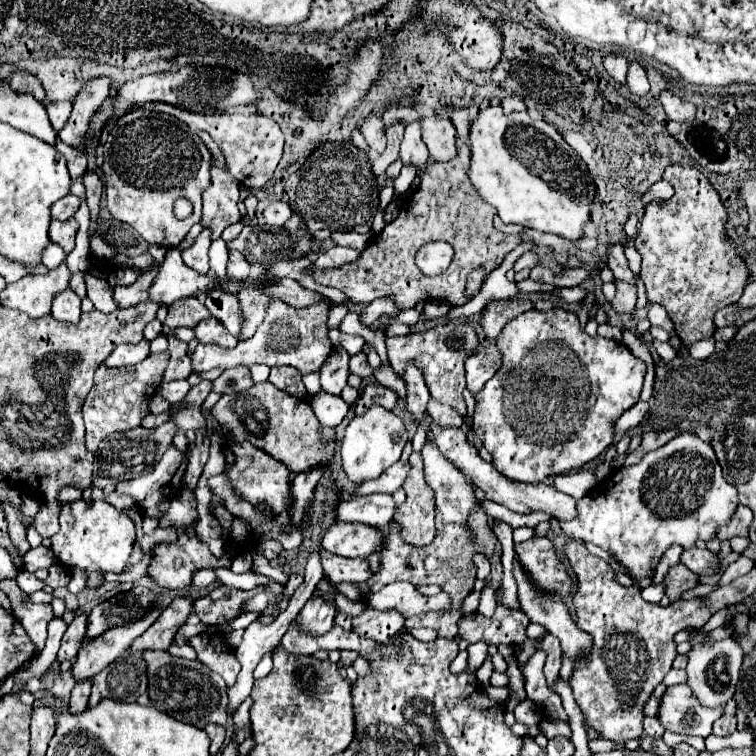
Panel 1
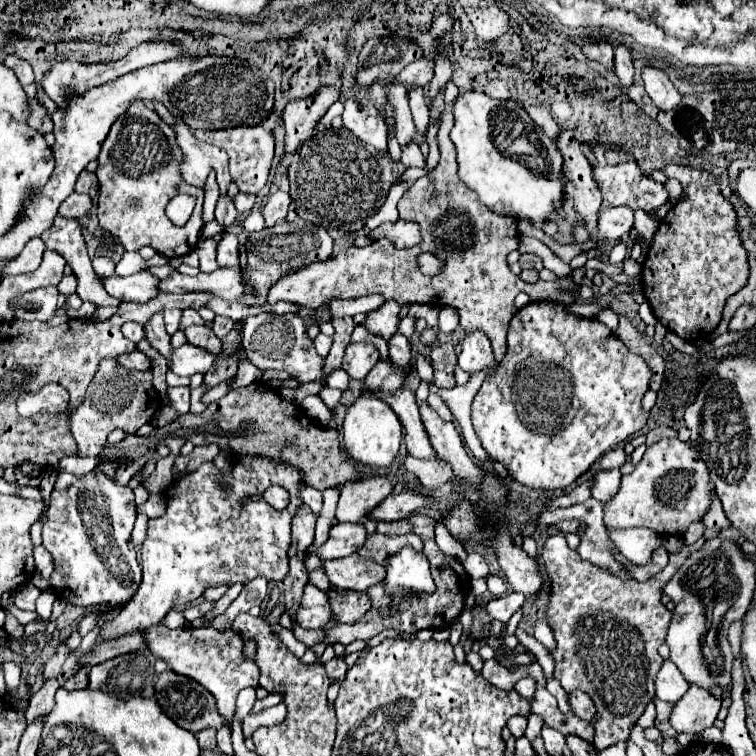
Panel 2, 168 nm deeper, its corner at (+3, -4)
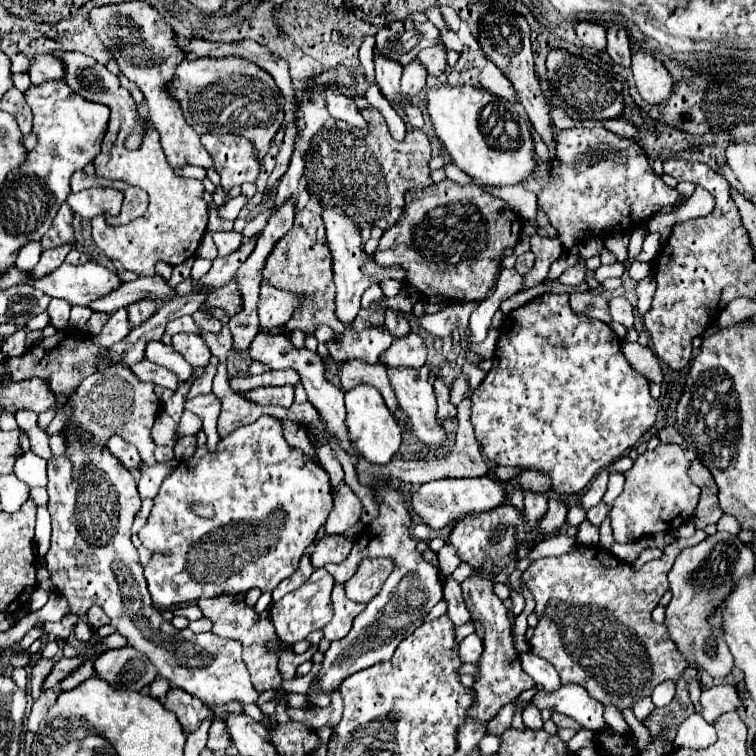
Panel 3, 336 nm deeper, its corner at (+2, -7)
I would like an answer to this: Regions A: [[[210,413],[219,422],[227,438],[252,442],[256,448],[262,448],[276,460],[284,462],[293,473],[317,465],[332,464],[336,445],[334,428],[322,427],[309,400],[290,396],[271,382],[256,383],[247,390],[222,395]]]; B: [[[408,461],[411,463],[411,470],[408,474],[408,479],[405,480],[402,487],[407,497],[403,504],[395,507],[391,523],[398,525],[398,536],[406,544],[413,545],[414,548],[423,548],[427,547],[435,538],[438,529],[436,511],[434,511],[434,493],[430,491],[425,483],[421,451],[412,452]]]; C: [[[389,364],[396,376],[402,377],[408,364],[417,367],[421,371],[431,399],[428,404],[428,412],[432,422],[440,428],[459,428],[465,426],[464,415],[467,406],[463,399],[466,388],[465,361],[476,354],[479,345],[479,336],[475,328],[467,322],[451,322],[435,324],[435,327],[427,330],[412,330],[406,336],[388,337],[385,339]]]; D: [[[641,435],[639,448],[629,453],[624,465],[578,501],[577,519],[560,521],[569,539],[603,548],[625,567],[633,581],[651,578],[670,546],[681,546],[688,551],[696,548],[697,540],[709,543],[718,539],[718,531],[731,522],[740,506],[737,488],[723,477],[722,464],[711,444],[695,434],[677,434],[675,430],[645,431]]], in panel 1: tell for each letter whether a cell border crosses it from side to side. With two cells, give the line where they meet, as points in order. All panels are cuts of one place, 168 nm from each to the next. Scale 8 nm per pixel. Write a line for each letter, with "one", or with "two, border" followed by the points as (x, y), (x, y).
A: one
B: one
C: two, border (431, 399), (450, 405), (462, 416)
D: two, border (677, 434), (659, 447), (649, 451), (636, 463), (627, 466), (623, 465)

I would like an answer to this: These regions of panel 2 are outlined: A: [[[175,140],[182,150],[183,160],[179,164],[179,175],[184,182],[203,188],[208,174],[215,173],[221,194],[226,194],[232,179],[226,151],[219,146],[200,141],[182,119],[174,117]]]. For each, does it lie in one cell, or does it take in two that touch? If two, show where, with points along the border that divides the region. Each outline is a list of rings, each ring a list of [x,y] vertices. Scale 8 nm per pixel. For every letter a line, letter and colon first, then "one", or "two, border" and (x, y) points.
A: one

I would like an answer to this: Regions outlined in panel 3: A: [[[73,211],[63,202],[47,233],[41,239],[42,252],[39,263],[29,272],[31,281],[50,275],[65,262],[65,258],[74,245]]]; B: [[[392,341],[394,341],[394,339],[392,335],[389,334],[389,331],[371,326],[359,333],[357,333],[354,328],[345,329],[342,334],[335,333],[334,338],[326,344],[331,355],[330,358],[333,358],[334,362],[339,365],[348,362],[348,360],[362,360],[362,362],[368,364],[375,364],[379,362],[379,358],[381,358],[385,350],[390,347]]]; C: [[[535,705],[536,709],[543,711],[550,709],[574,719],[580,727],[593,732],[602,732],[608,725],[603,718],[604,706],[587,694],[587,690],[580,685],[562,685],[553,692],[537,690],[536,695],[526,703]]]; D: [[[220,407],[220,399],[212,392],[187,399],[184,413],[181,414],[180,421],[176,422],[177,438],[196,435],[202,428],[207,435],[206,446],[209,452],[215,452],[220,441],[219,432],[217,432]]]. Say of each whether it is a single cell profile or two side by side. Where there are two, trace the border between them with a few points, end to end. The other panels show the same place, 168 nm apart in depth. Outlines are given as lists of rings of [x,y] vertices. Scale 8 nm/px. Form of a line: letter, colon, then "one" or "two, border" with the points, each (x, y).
A: two, border (72, 246), (69, 243), (64, 243), (42, 250)
B: one
C: one
D: two, border (184, 410), (190, 410), (201, 422), (202, 427)

